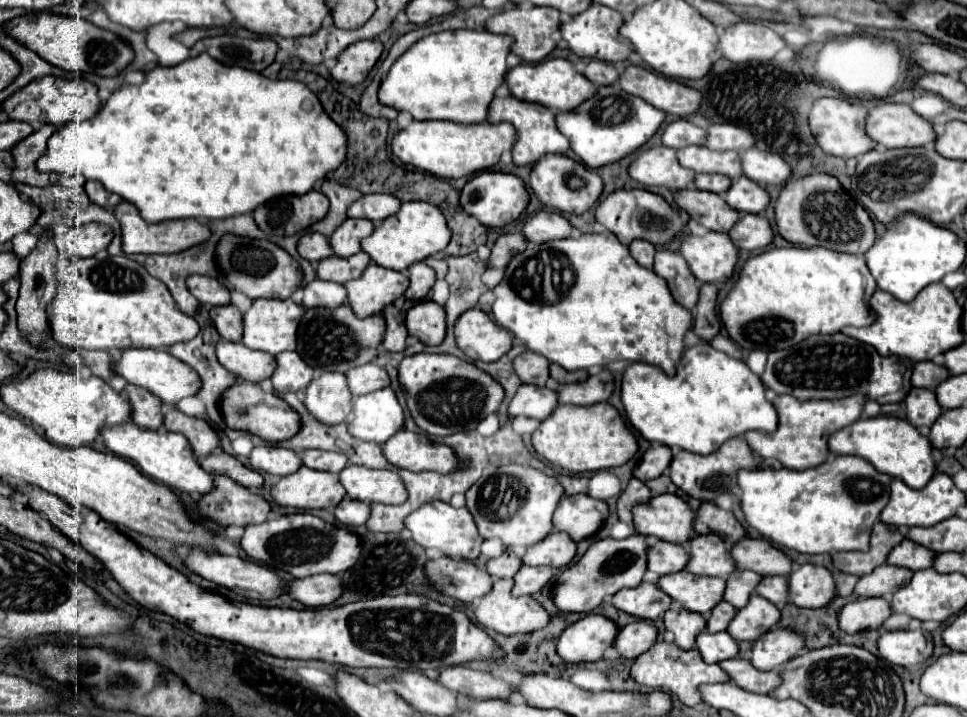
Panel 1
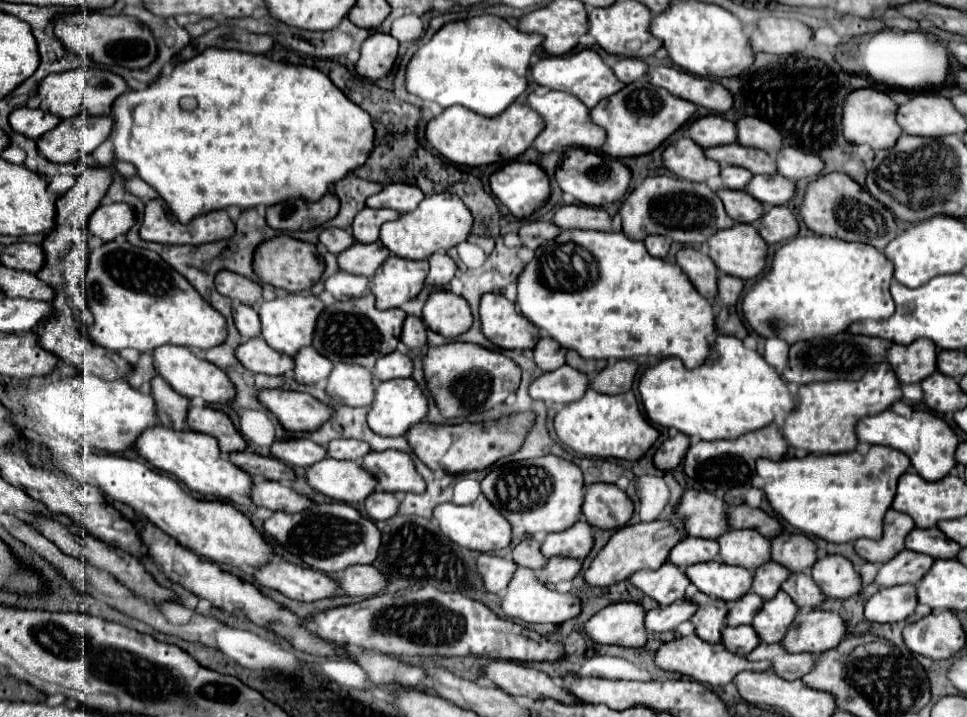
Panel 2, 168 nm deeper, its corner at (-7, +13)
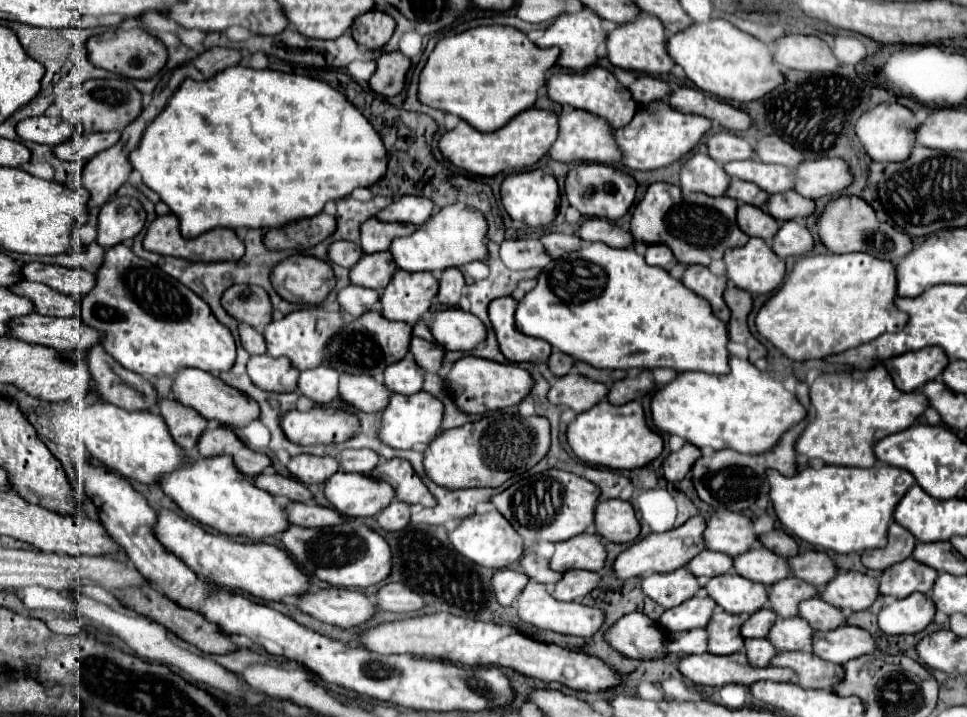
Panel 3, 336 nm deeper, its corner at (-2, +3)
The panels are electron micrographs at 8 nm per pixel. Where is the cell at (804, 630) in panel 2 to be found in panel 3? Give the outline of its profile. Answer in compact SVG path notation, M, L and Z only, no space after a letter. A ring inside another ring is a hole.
M842 626L838 630L822 632L816 636L812 652L832 664L846 664L858 656L876 650L876 638L858 626Z

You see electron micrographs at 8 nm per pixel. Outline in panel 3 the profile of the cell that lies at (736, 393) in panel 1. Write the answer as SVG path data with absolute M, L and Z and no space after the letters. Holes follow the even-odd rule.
M736 356L730 358L730 368L732 370L726 376L684 372L674 382L660 388L650 404L654 426L662 432L684 436L690 444L698 448L732 448L744 454L764 454L764 450L770 450L778 444L778 440L790 426L806 418L806 408L796 400L792 392L784 388L784 384L778 378L772 378L768 372L760 372L754 364L750 364L748 360L740 360Z

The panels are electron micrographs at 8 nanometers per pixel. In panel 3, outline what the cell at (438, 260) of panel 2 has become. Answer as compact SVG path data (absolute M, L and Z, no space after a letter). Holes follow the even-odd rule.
M448 268L442 272L440 278L440 290L438 290L438 300L446 306L458 306L462 294L464 294L464 276L460 268Z

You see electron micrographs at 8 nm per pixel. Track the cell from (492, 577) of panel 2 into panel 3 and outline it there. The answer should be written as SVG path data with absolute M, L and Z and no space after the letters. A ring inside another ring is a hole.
M514 568L498 570L498 574L494 576L494 592L498 602L502 606L512 606L528 582L530 578L522 570L514 570Z

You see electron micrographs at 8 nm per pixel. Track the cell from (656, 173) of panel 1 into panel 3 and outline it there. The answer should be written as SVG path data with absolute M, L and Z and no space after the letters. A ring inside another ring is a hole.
M696 152L680 170L682 192L702 192L706 196L720 198L730 186L730 176L724 172L722 164L712 160L704 152Z

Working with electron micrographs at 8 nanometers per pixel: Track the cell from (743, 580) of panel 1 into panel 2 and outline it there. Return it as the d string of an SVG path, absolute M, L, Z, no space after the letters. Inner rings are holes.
M767 562L761 564L755 572L753 572L753 582L751 582L751 590L755 594L759 594L763 600L769 600L771 596L775 596L775 590L779 590L781 582L789 576L789 570L783 568L781 564L775 562Z

